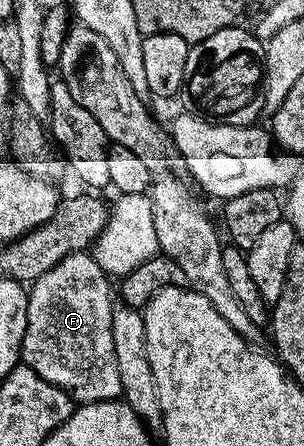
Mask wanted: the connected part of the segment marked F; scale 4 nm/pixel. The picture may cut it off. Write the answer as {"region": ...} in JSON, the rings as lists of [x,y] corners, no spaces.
{"region":[[[78,251],[57,261],[49,273],[41,273],[27,292],[27,328],[23,338],[22,362],[80,404],[119,399],[123,394],[121,373],[117,373],[117,353],[113,353],[111,283],[112,280],[97,265],[91,253]]]}

